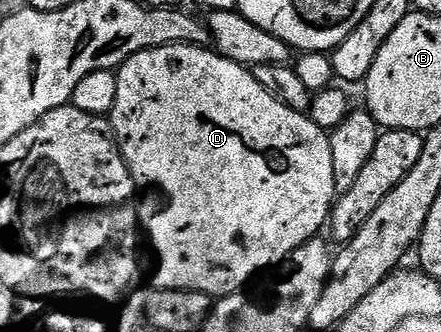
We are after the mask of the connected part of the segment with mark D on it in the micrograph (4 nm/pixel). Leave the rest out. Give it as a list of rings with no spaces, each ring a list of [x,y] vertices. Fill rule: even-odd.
[[[162,45],[156,49],[146,49],[140,53],[134,53],[133,56],[123,62],[118,70],[119,78],[117,79],[117,103],[113,103],[113,111],[109,114],[111,123],[111,131],[116,141],[119,143],[119,153],[127,160],[127,166],[131,172],[131,178],[135,180],[136,186],[141,190],[141,204],[139,205],[139,216],[141,218],[141,229],[145,234],[145,241],[151,244],[151,249],[155,252],[155,289],[192,289],[193,291],[201,291],[212,295],[226,295],[229,293],[238,293],[254,279],[258,273],[263,273],[266,269],[271,269],[274,265],[282,266],[284,262],[290,258],[291,254],[296,253],[306,241],[311,241],[320,236],[319,228],[328,224],[332,208],[337,200],[335,192],[335,180],[333,179],[333,151],[331,150],[330,136],[321,127],[317,127],[317,123],[313,123],[307,113],[298,113],[289,107],[285,107],[285,103],[281,103],[273,95],[269,95],[269,91],[265,91],[265,87],[261,87],[261,83],[257,83],[254,72],[246,65],[238,65],[233,63],[229,58],[222,57],[217,51],[212,51],[207,47],[197,45]]]

